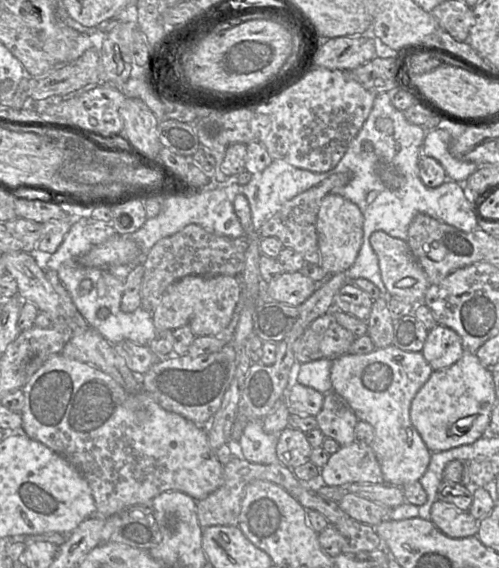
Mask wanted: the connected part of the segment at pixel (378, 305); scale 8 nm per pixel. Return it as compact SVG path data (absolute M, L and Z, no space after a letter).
M383 296L375 299L367 320L366 334L372 339L376 348L392 345L393 321L386 299Z

